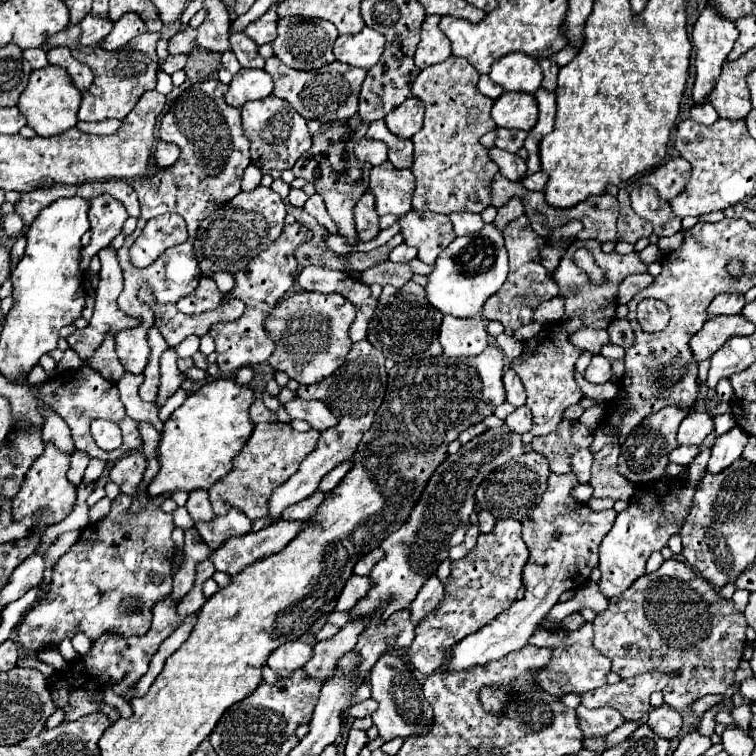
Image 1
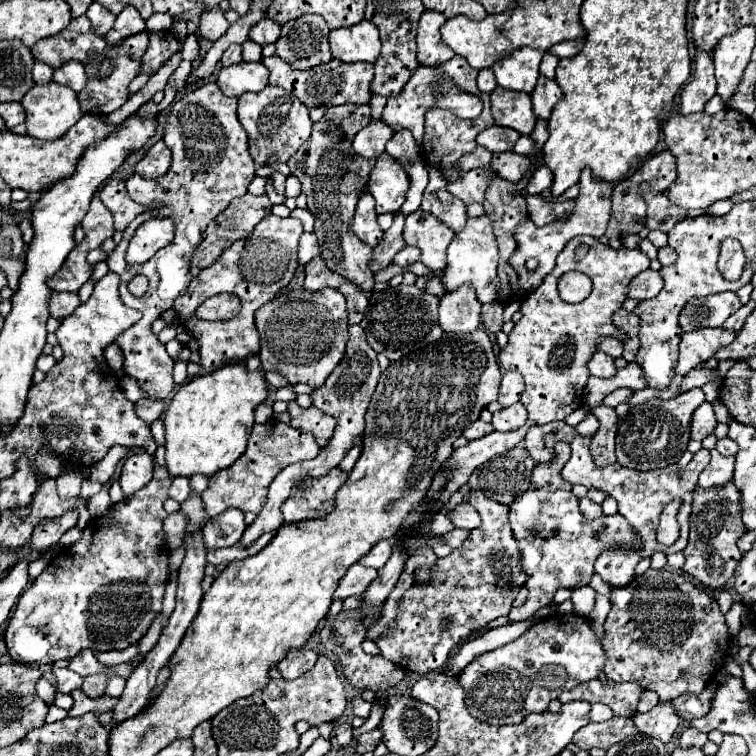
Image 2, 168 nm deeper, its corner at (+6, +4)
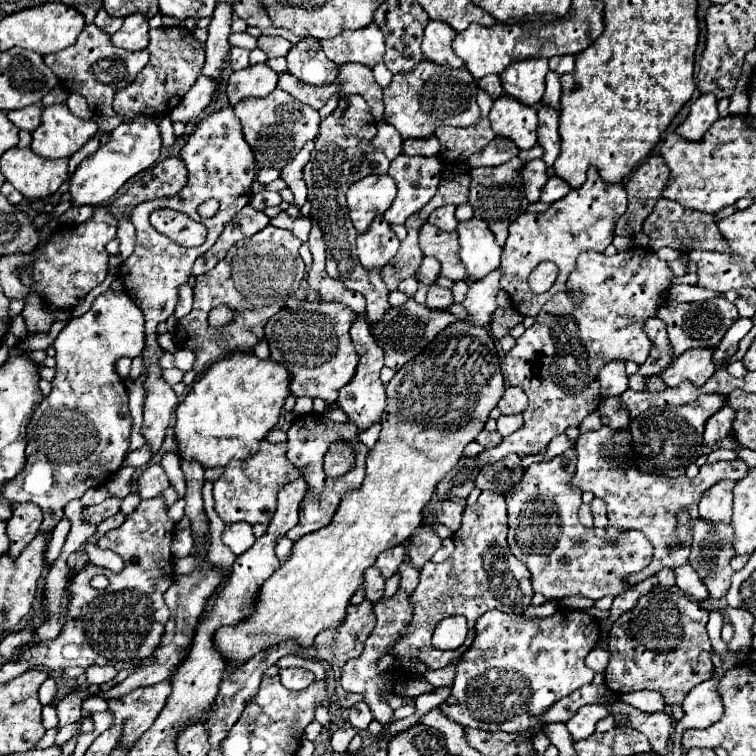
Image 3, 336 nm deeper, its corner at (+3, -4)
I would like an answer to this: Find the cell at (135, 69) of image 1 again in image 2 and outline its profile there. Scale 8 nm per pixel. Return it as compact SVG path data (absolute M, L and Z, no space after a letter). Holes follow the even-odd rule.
M82 15L72 19L70 26L64 32L60 32L58 36L36 42L36 46L32 46L32 54L36 60L48 64L54 70L70 60L82 62L88 82L86 82L84 90L78 94L78 102L86 114L104 116L104 114L118 110L128 100L128 84L138 74L146 48L148 48L148 32L134 34L130 38L124 38L118 44L108 44L102 36L92 32L90 20L86 15Z

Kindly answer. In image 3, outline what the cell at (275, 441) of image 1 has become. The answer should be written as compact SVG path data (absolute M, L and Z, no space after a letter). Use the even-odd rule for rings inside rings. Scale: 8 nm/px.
M261 442L259 452L247 462L229 462L223 468L223 474L213 484L215 512L225 524L249 522L249 524L269 524L277 506L277 492L285 482L291 482L303 474L303 468L287 460L287 444Z

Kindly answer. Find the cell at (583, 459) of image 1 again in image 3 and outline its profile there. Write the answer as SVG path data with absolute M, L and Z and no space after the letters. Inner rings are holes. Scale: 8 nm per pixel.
M603 426L601 430L581 434L575 442L577 470L573 474L573 486L579 486L579 490L589 490L605 502L607 518L609 518L607 528L609 528L611 536L615 536L621 528L637 528L649 536L649 542L655 548L653 560L647 568L647 576L651 576L663 566L677 568L681 564L687 564L689 548L691 548L691 528L681 526L675 520L681 506L687 506L691 518L697 518L699 498L709 486L713 486L715 482L719 482L723 478L741 480L749 468L741 458L735 458L729 462L705 464L705 466L701 466L701 472L695 478L649 476L649 474L639 474L635 470L635 466L629 460L629 454L615 454L615 452L629 452L629 448L631 448L629 430L615 432L607 426ZM607 452L611 452L611 454L607 454ZM671 542L679 542L679 548L675 554L667 552L667 546Z

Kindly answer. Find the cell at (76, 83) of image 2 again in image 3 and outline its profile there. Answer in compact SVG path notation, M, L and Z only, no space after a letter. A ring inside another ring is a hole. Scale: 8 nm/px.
M71 92L69 98L67 98L67 106L69 106L69 110L71 110L75 116L79 116L79 118L91 118L91 112L89 112L87 100L85 100L81 94Z

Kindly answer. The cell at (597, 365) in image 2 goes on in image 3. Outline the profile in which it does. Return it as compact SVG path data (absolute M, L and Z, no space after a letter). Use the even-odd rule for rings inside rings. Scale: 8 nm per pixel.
M613 360L599 372L599 384L603 396L619 396L627 390L627 374L625 374L625 362Z

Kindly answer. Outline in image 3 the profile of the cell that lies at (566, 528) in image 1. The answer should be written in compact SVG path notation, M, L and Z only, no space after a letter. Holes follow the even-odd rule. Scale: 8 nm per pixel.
M569 448L549 462L531 464L525 470L521 482L515 486L515 492L507 496L509 550L529 568L533 590L543 594L547 600L561 600L577 594L583 594L585 598L591 600L599 600L603 596L617 596L629 586L625 578L633 572L643 570L653 556L651 542L647 542L647 536L639 530L625 530L623 534L619 534L615 542L607 542L605 538L597 538L591 528L585 528L579 522L577 512L581 506L581 490L571 486L575 462L577 462L575 448Z

